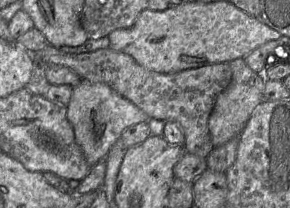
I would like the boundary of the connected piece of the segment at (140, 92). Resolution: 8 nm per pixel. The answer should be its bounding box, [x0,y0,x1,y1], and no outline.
[31,44,232,158]

